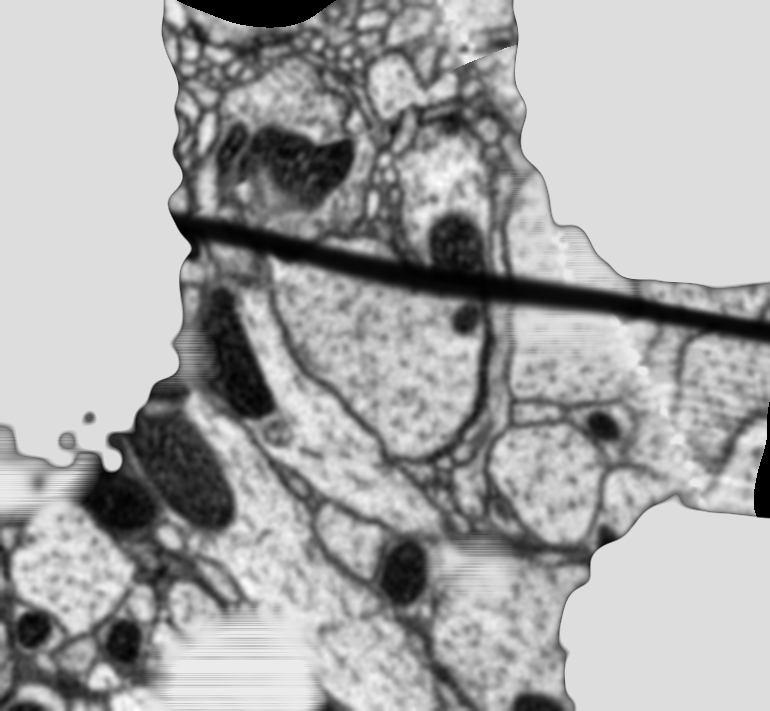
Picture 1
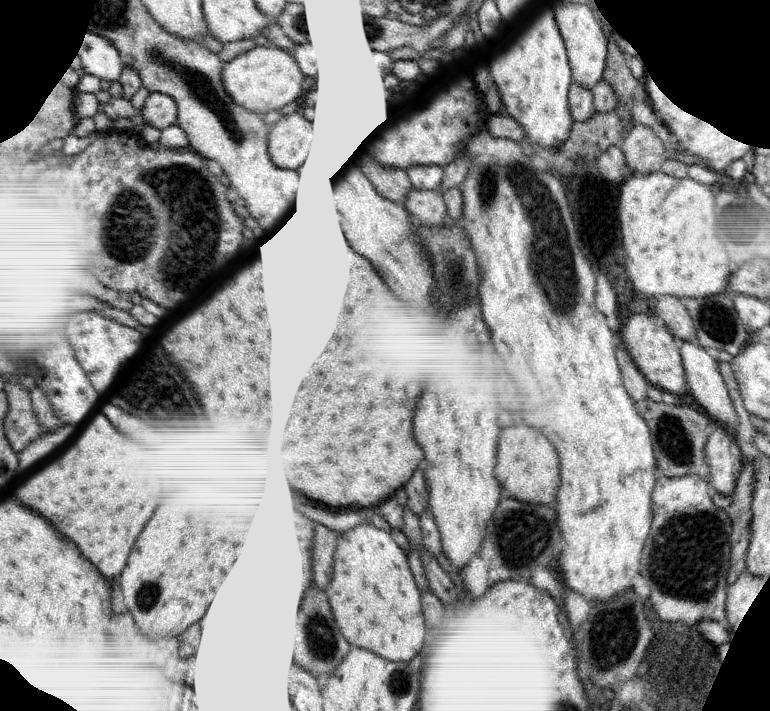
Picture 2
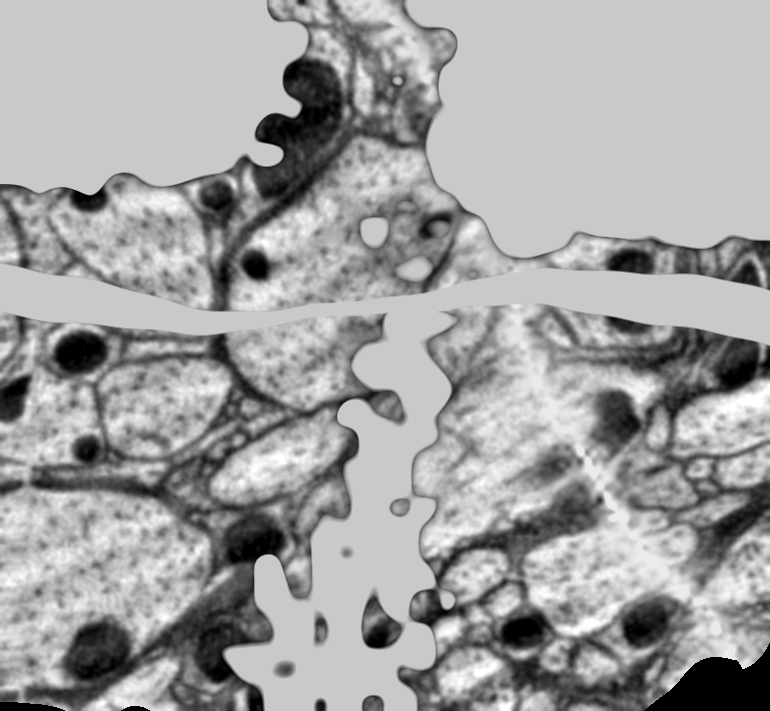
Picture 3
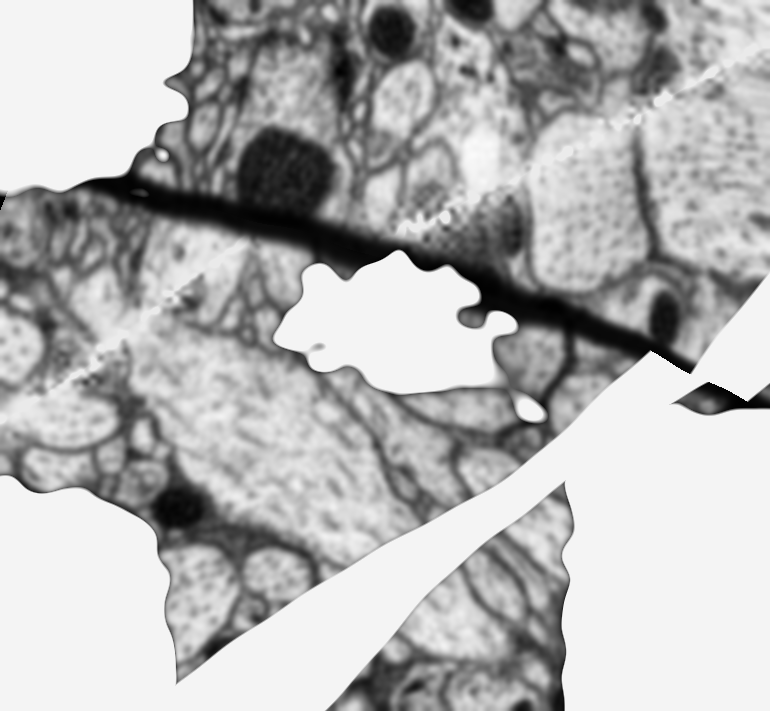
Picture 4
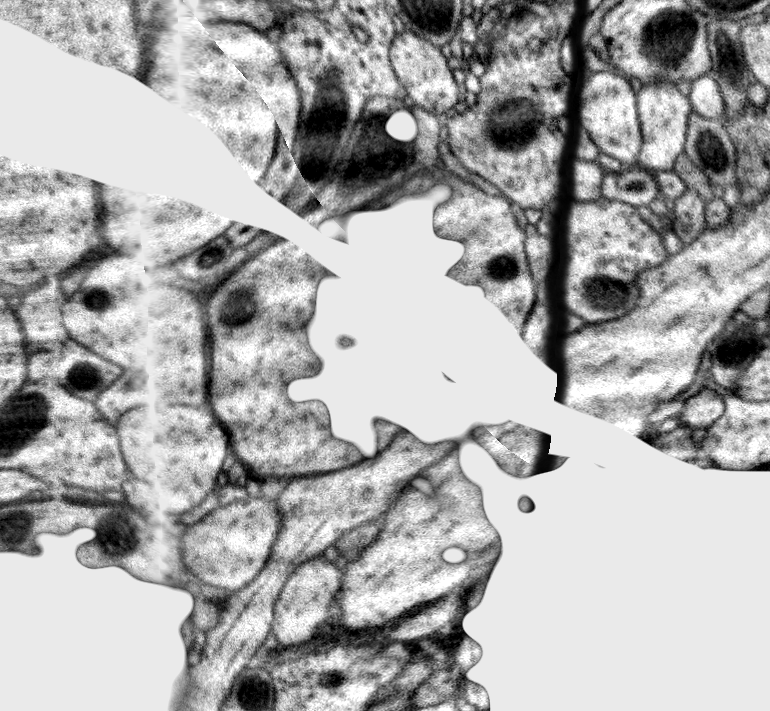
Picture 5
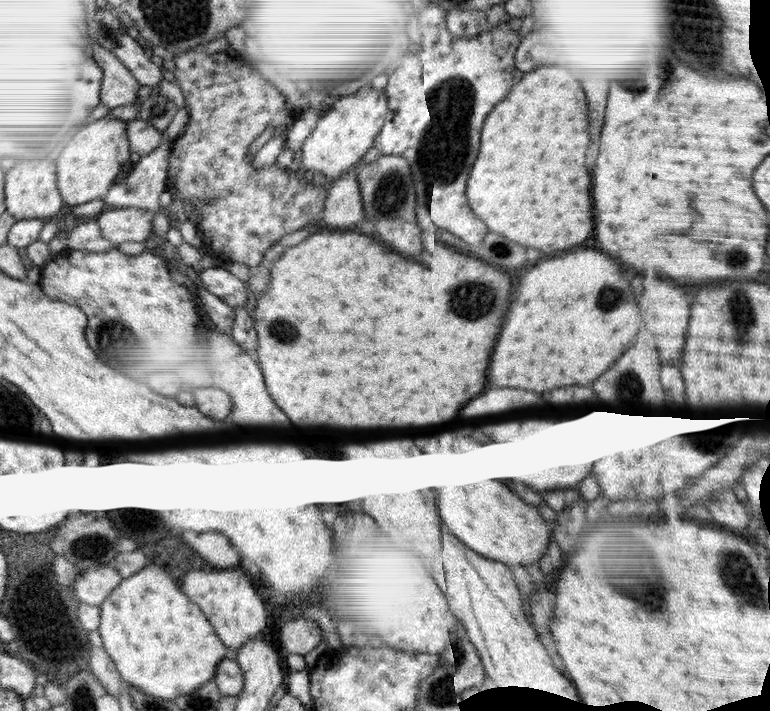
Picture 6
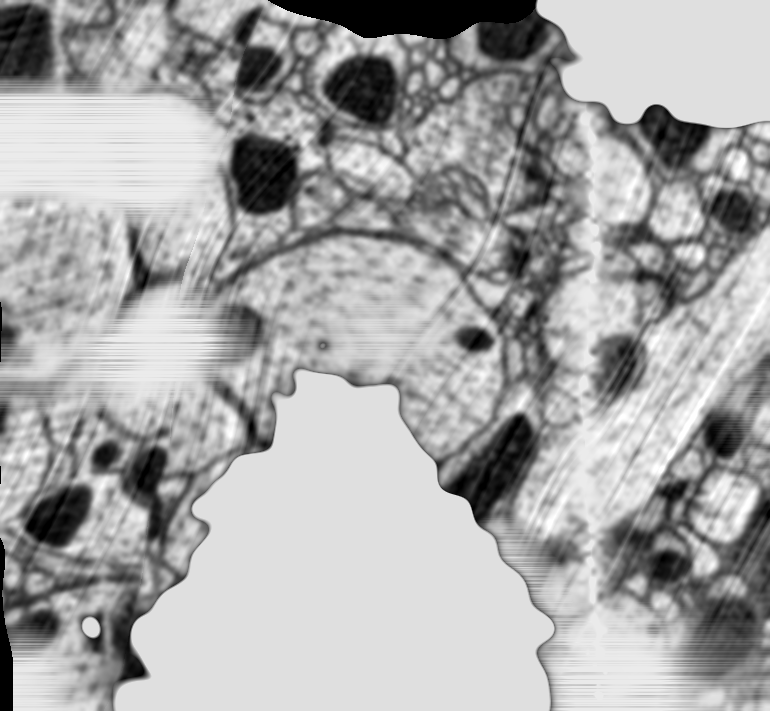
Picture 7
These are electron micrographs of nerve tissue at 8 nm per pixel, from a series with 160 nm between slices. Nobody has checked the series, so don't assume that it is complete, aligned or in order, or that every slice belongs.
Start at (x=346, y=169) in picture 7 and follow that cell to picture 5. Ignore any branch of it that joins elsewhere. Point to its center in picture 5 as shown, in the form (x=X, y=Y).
(x=424, y=72)

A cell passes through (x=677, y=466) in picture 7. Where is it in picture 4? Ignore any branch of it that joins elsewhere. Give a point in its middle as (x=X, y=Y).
(x=112, y=458)

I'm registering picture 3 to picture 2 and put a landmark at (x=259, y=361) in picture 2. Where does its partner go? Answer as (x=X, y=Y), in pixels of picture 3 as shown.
(x=342, y=261)

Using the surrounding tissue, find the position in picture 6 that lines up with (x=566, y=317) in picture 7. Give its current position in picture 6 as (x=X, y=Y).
(x=185, y=311)

